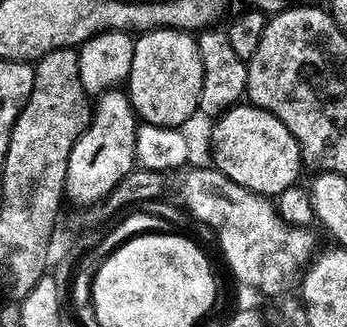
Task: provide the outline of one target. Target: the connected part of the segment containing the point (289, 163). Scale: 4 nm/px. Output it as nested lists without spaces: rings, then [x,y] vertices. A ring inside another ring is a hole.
[[[236,104],[214,119],[211,160],[214,169],[254,194],[277,196],[300,181],[301,155],[293,132],[277,116],[250,104]]]

